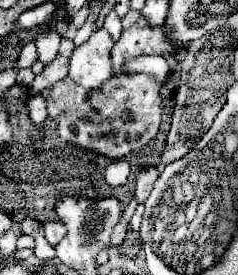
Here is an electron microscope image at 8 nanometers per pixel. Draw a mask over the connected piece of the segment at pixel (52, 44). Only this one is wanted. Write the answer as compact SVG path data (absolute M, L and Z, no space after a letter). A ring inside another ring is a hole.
M42 24L38 36L36 36L36 48L38 48L38 60L42 64L50 64L58 52L58 46L60 46L60 36L50 30L48 24Z

